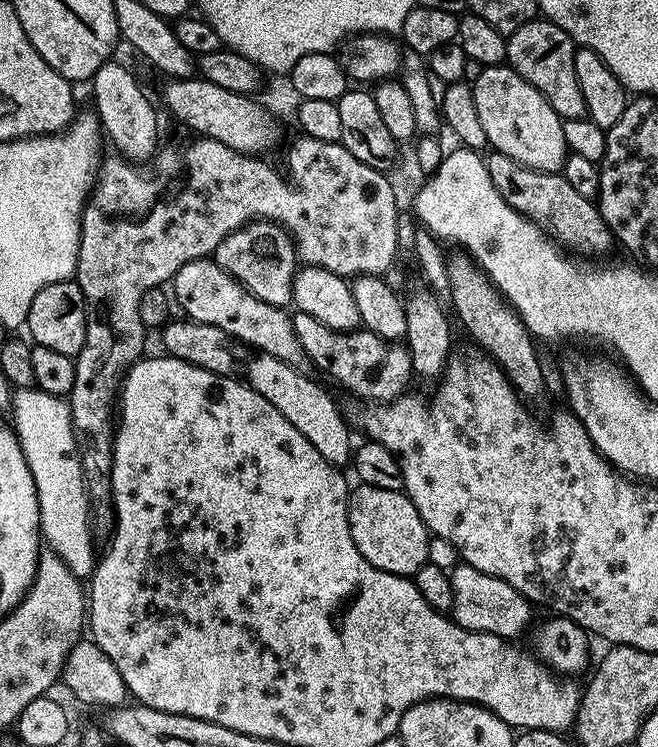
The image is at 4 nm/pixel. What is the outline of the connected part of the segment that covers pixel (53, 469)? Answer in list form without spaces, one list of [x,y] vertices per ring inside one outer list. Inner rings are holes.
[[[39,388],[19,389],[11,397],[10,413],[16,419],[15,435],[20,441],[20,448],[28,459],[28,466],[32,470],[32,477],[38,481],[43,489],[40,496],[40,522],[42,536],[45,541],[56,540],[64,544],[69,540],[74,547],[80,548],[92,532],[88,529],[90,524],[90,502],[84,485],[84,472],[80,469],[81,451],[76,443],[76,434],[72,427],[72,412],[68,409],[67,399],[46,394]]]

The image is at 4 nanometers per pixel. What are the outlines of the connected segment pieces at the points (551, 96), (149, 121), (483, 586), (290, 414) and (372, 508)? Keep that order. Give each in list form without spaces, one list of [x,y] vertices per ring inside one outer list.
[[[537,18],[518,26],[518,30],[507,37],[507,41],[507,67],[516,71],[526,82],[530,82],[530,86],[534,86],[534,90],[538,90],[538,94],[542,94],[542,98],[550,102],[561,120],[573,120],[585,115],[586,104],[582,92],[578,90],[577,75],[574,74],[574,58],[578,45],[570,38],[570,34],[566,34],[566,30],[550,20]]]
[[[109,60],[95,72],[91,82],[94,104],[105,132],[110,136],[115,148],[121,155],[134,162],[144,162],[153,156],[158,144],[158,118],[153,106],[138,86],[133,74],[122,64]]]
[[[463,562],[452,568],[450,577],[453,590],[450,616],[465,630],[489,632],[505,638],[520,636],[527,630],[528,619],[531,618],[533,609],[530,607],[530,601],[521,592],[514,590],[514,586],[502,582],[502,578],[482,574],[482,570]]]
[[[256,354],[248,364],[246,383],[255,392],[262,394],[262,398],[266,398],[270,406],[277,408],[286,418],[286,422],[297,428],[308,439],[310,446],[314,446],[314,450],[318,450],[318,454],[326,458],[326,462],[344,466],[354,456],[354,443],[352,444],[352,436],[344,425],[344,416],[340,413],[339,406],[332,401],[331,394],[318,381],[311,380],[296,367],[295,363],[287,360]]]
[[[357,483],[348,494],[348,525],[354,546],[358,546],[362,558],[378,570],[412,578],[429,563],[429,530],[414,502],[403,491],[382,490],[382,486]]]

